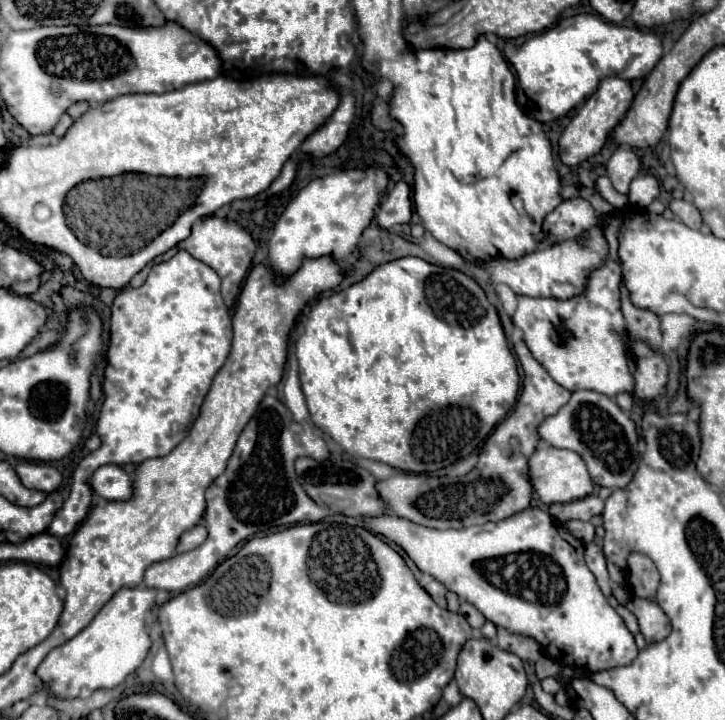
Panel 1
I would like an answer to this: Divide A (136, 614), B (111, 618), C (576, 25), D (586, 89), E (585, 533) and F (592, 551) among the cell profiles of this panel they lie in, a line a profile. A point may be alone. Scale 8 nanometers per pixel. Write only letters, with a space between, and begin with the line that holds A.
A B
C D
E
F

